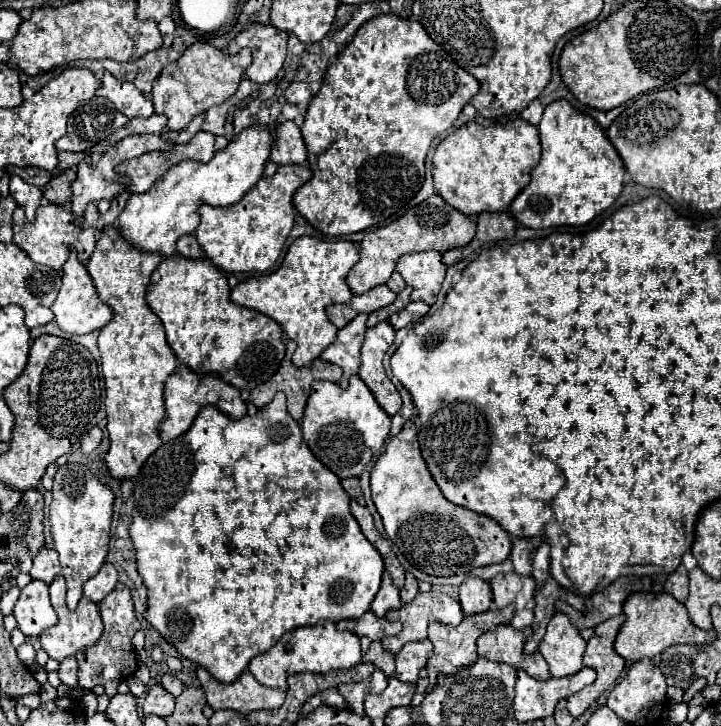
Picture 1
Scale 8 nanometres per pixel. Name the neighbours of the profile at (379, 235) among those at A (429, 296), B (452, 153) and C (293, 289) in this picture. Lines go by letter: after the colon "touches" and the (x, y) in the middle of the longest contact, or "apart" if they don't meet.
A: touches (416, 252)
B: touches (454, 207)
C: touches (350, 269)

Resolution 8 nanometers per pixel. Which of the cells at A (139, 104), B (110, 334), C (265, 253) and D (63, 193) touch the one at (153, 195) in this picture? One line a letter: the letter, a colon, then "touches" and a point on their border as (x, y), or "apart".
A: apart
B: touches (133, 245)
C: touches (223, 206)
D: apart

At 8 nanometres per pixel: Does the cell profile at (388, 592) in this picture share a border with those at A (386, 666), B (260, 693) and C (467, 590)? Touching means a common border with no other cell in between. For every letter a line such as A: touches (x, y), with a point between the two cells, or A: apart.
A: apart
B: apart
C: apart

